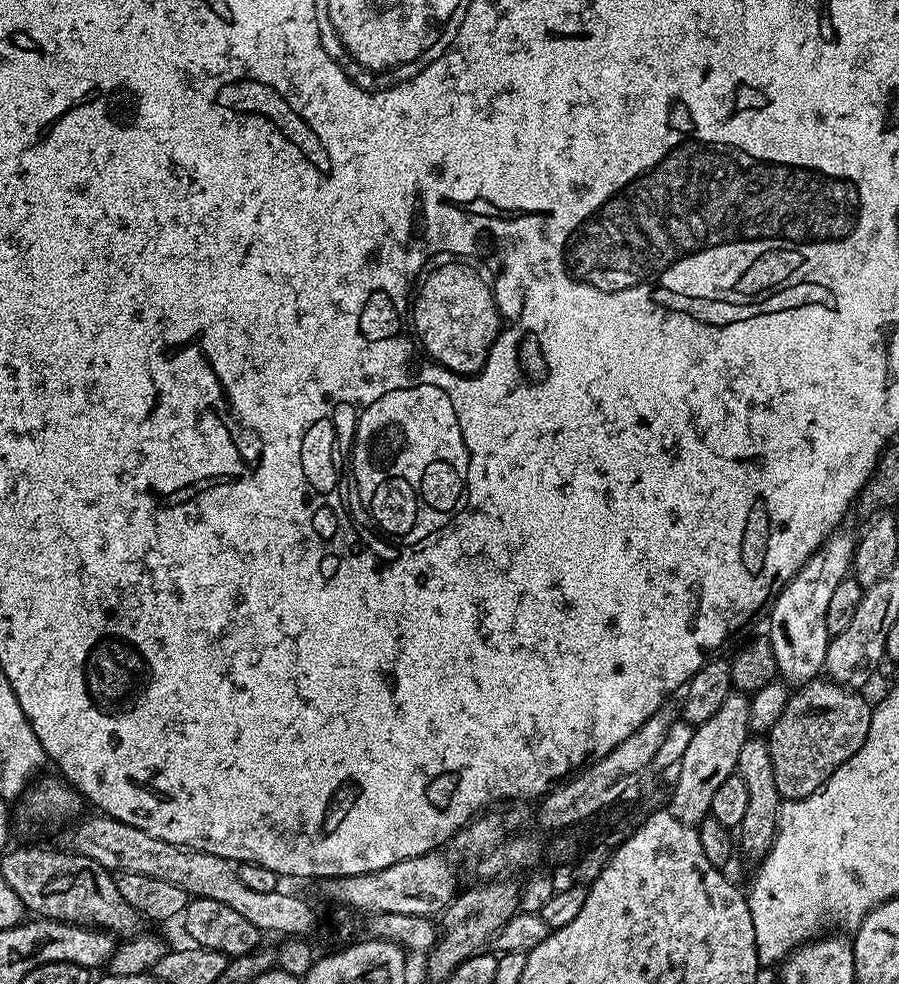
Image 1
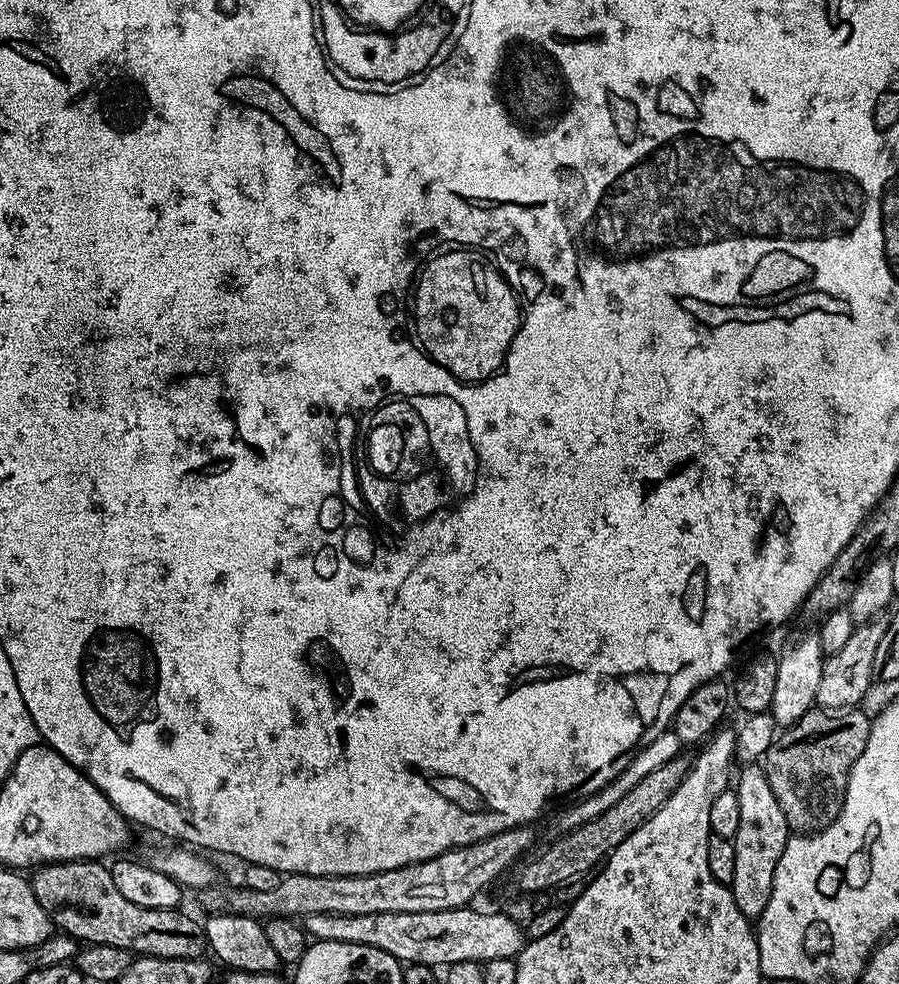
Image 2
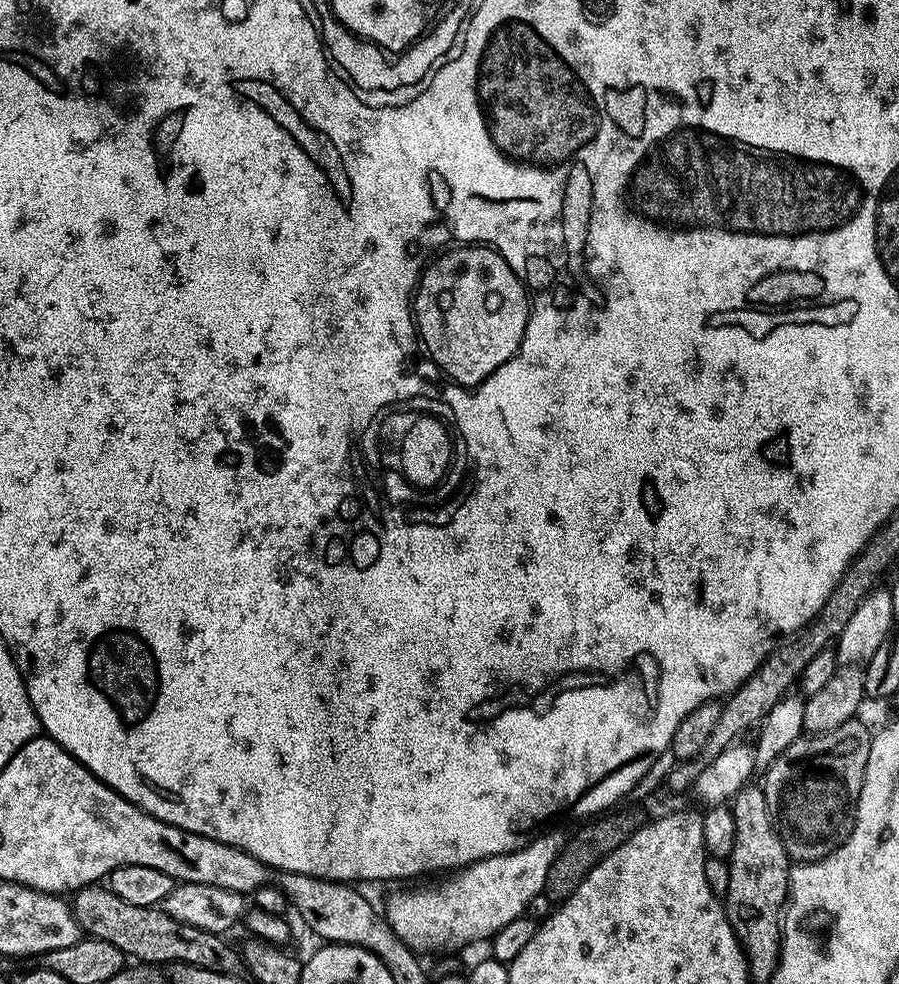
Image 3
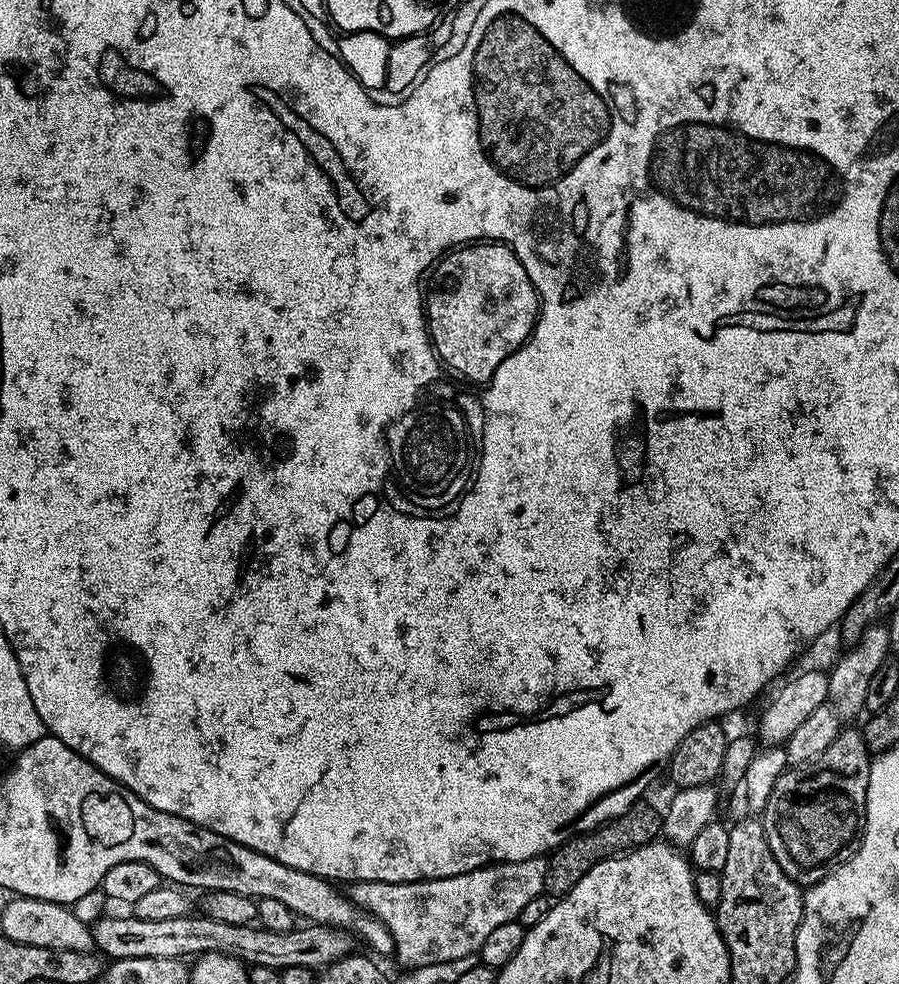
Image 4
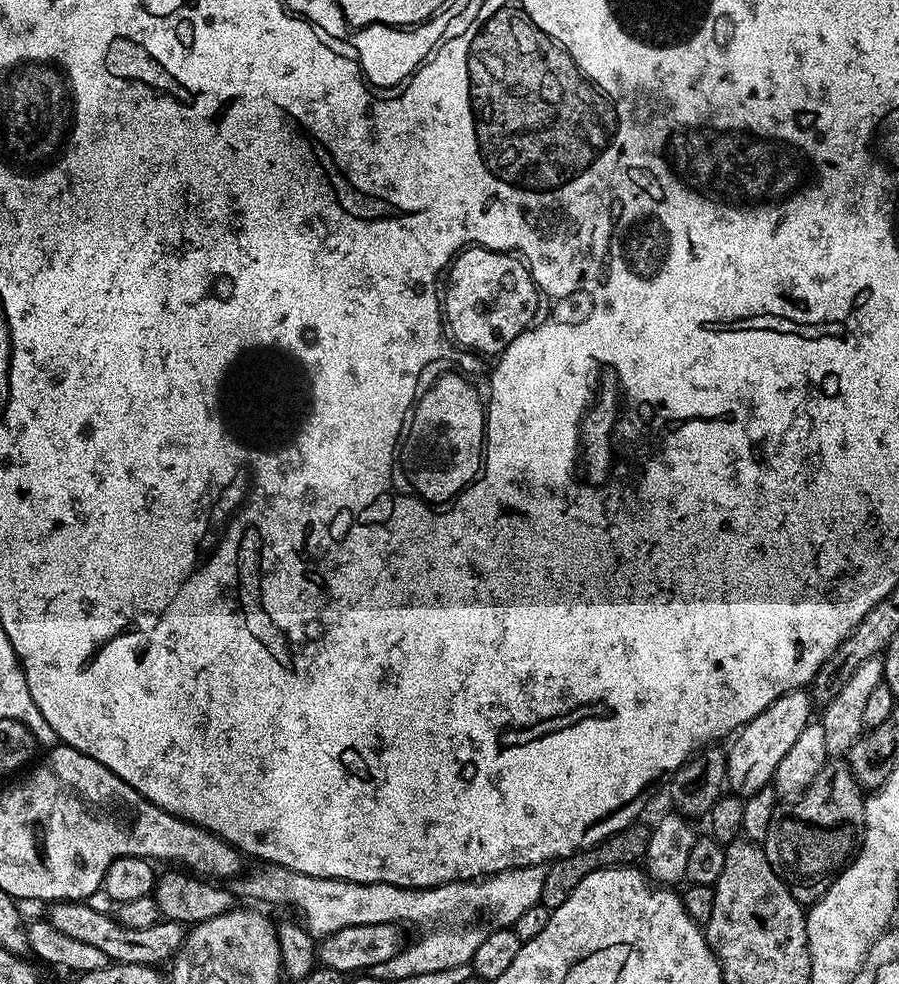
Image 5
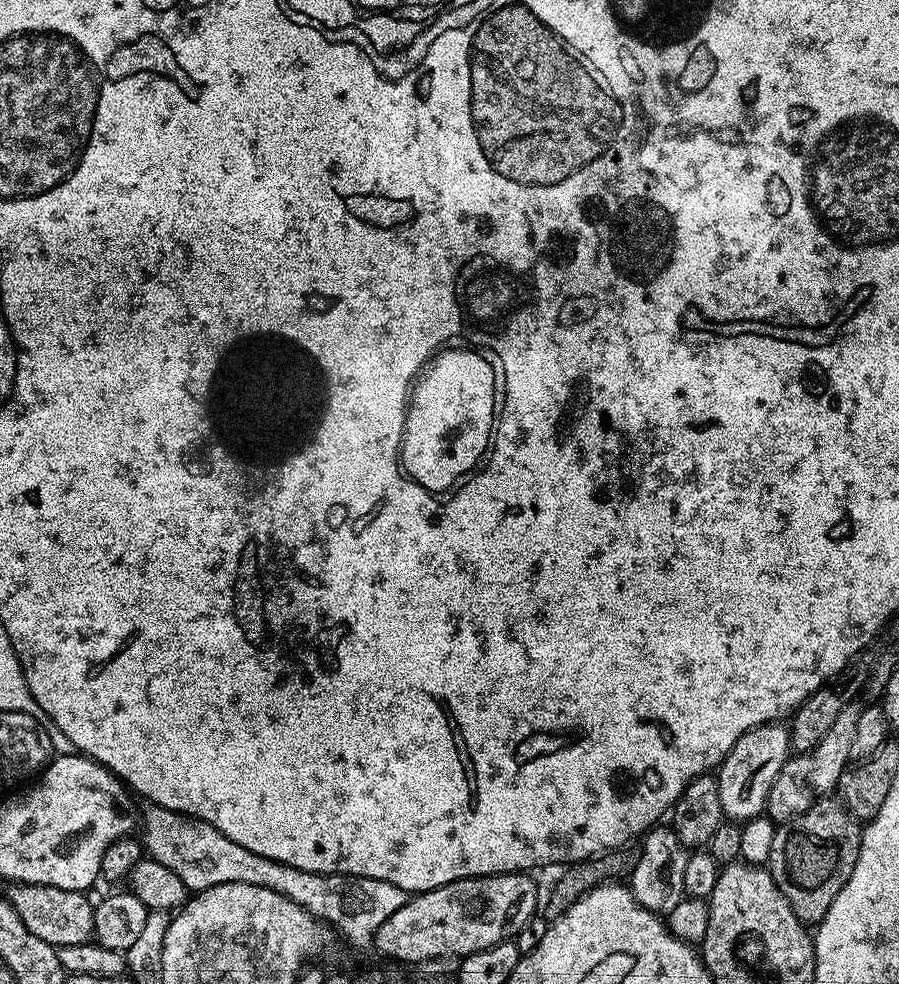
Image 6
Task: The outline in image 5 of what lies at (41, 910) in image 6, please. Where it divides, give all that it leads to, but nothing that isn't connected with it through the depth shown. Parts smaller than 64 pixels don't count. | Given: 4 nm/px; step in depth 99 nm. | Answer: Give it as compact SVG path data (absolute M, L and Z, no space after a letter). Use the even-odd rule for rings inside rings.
M62 900L51 905L52 908L46 913L49 924L54 926L54 930L62 930L62 934L69 935L70 938L78 938L78 942L87 942L90 946L95 946L97 950L102 950L109 961L117 964L151 964L153 966L167 965L176 955L176 951L184 945L186 935L185 925L173 920L161 919L154 926L146 926L146 930L134 930L130 926L122 926L119 919L107 916L104 912L99 912L96 908L91 908L91 903L79 900Z

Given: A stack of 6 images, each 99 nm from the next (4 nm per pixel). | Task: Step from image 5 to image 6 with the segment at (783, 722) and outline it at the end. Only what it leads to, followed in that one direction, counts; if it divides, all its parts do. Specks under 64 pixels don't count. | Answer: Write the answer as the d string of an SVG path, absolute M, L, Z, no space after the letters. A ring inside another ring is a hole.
M783 723L763 724L738 738L718 769L718 798L725 817L732 822L752 820L765 811L770 786L788 760L792 743Z

